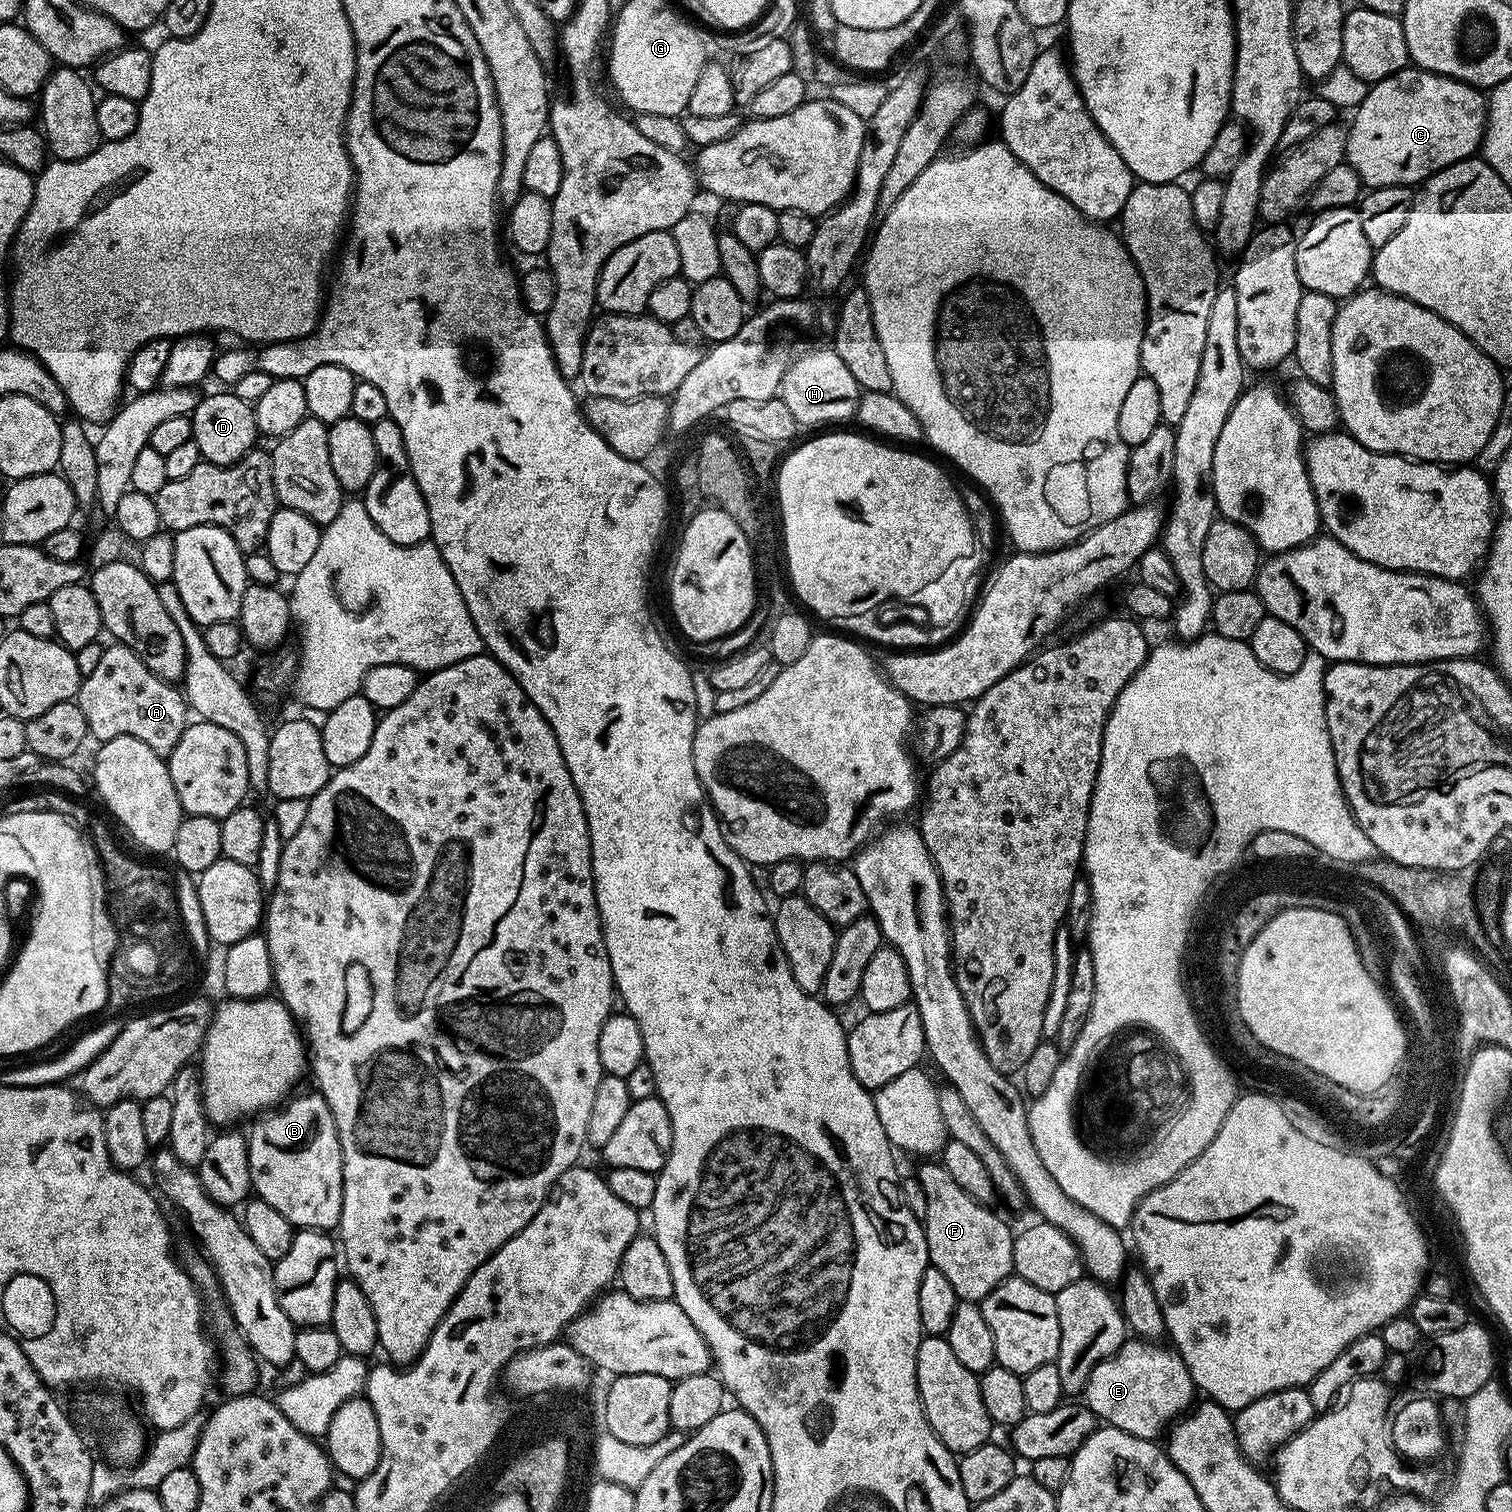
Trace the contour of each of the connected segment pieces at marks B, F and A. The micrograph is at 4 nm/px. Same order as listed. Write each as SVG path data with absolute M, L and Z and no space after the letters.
M311 1091L306 1093L305 1096L293 1095L287 1102L265 1111L259 1118L251 1121L251 1123L253 1122L252 1129L246 1132L249 1181L252 1184L252 1192L259 1199L270 1202L270 1206L274 1206L274 1210L278 1210L278 1214L282 1214L282 1218L286 1218L286 1222L290 1222L293 1229L315 1228L317 1230L332 1230L339 1225L340 1215L342 1214L342 1152L340 1150L340 1143L338 1142L338 1132L334 1126L334 1118L330 1114L330 1106L326 1106L324 1097L320 1095L319 1091Z
M924 1162L918 1171L918 1177L922 1182L922 1190L926 1190L926 1214L922 1218L924 1226L924 1237L928 1243L928 1258L931 1267L942 1270L946 1278L950 1281L950 1286L954 1286L957 1297L960 1300L970 1300L979 1302L990 1294L1002 1281L1013 1275L1012 1259L1014 1250L1012 1241L1014 1239L1013 1229L1008 1229L1008 1224L1000 1216L995 1216L988 1209L987 1203L975 1200L950 1174L940 1162Z
M112 642L112 645L109 646L108 644L103 649L98 666L94 667L90 675L81 679L80 690L76 693L74 699L86 718L89 733L93 737L96 735L97 741L100 742L115 736L133 736L142 742L146 742L146 746L150 746L150 750L154 750L154 754L166 758L174 750L174 746L178 746L178 738L186 727L186 719L184 720L186 705L181 689L173 686L169 681L159 680L144 665L139 654L124 642Z

